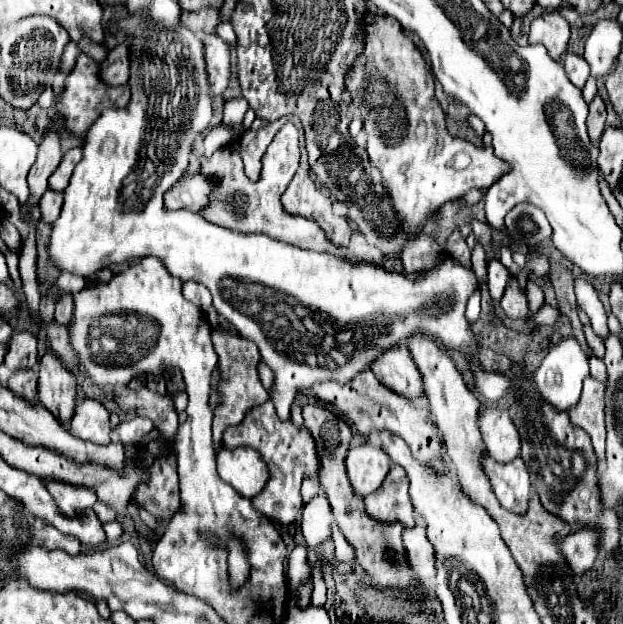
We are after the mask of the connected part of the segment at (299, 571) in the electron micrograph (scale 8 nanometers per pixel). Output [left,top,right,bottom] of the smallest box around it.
[287,546,311,588]

